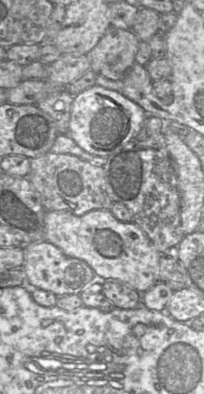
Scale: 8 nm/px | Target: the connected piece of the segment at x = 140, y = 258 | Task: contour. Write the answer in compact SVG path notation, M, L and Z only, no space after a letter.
M92 210L82 216L64 211L47 211L44 223L45 241L70 257L83 260L105 280L120 281L140 293L159 282L161 253L135 223L119 221L110 210Z

